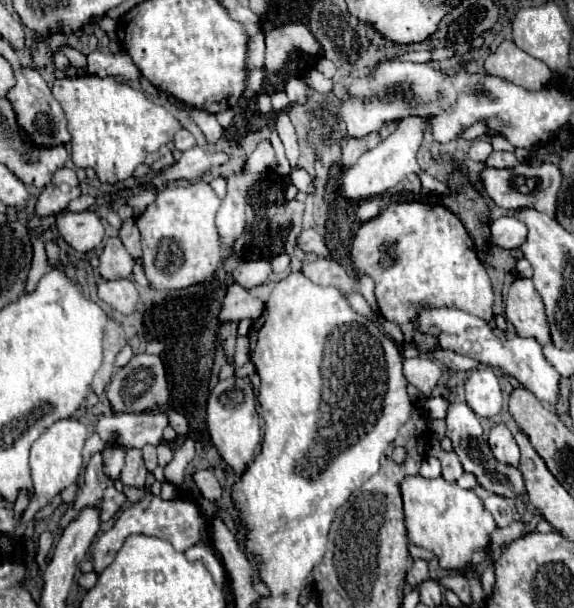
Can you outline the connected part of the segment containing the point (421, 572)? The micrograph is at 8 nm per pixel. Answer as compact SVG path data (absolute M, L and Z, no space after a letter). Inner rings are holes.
M418 559L410 567L410 571L406 575L406 583L412 585L412 587L418 587L424 581L428 581L428 563L422 561L422 559Z

